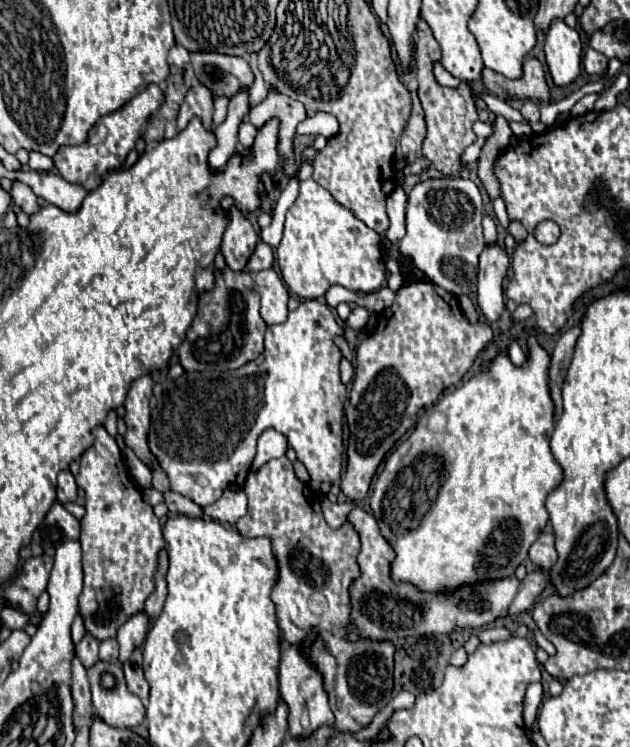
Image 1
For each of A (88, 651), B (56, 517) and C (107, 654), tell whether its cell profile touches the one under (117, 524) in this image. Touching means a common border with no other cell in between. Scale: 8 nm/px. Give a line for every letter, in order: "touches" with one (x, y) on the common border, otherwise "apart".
A: touches (93, 636)
B: touches (79, 530)
C: touches (108, 638)

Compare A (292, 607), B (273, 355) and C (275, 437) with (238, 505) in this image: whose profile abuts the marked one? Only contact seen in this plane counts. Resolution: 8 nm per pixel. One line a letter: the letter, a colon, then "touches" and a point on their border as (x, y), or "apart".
A: touches (246, 508)
B: touches (222, 496)
C: apart

